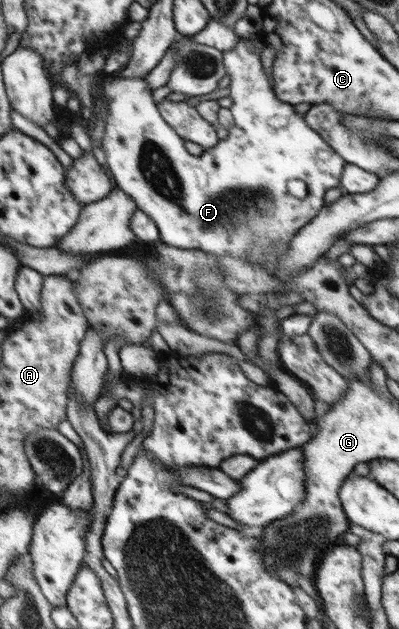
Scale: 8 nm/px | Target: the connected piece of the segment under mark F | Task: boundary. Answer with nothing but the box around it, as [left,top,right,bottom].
[102,41,346,265]

